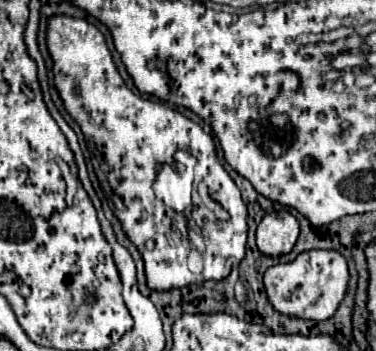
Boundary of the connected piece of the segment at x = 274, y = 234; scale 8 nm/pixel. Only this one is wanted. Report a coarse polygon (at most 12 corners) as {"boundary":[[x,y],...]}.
{"boundary":[[272,212],[256,230],[258,250],[278,258],[292,252],[298,220]]}

